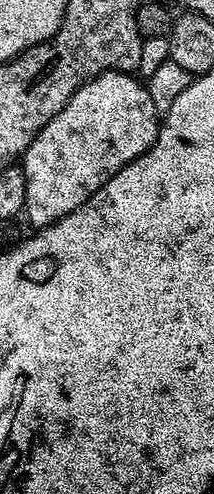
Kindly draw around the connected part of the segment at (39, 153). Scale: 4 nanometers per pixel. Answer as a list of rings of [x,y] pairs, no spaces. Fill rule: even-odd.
[[[111,71],[86,81],[76,91],[76,95],[72,95],[70,103],[39,131],[21,158],[20,164],[28,179],[24,217],[27,217],[34,227],[41,227],[56,223],[72,211],[81,209],[82,204],[93,193],[100,191],[104,183],[108,183],[108,179],[116,175],[116,171],[120,171],[128,163],[132,163],[132,159],[141,157],[150,150],[158,140],[159,128],[160,117],[153,106],[152,96],[137,76]]]

